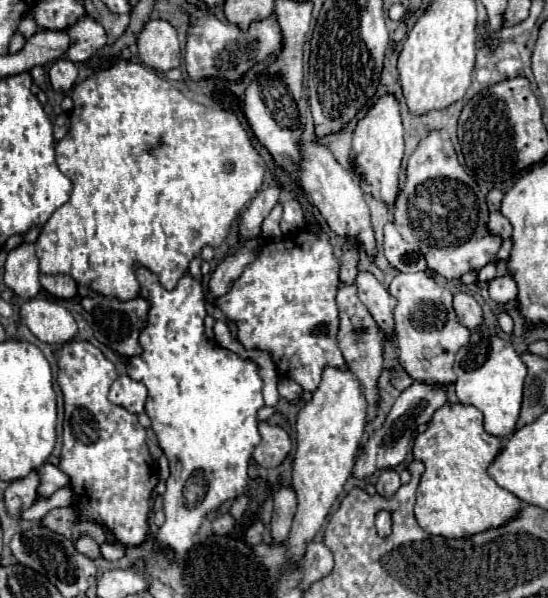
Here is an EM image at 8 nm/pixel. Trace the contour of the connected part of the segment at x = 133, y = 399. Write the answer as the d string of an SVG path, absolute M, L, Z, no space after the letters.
M118 376L114 380L114 384L110 386L108 400L116 406L126 408L132 414L140 414L140 412L144 412L146 396L148 396L148 390L142 382L136 382L128 376Z

